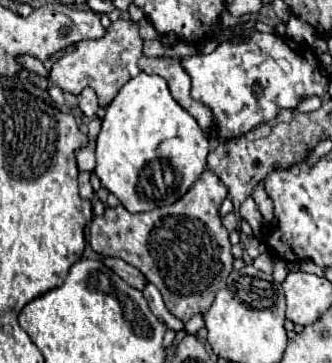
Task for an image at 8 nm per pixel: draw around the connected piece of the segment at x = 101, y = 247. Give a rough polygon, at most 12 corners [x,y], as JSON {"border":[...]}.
{"border":[[205,170],[171,206],[93,218],[97,254],[123,258],[187,322],[233,268]]}

